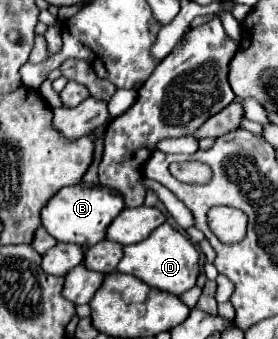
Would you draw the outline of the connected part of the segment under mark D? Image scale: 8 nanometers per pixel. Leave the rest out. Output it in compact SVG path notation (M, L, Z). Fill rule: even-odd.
M164 222L146 240L124 246L124 258L118 264L118 272L132 274L156 290L164 290L174 296L180 296L182 292L194 288L194 284L196 284L198 252L194 248L194 244L182 232L174 230L168 222ZM194 266L196 266L196 270L194 270Z

